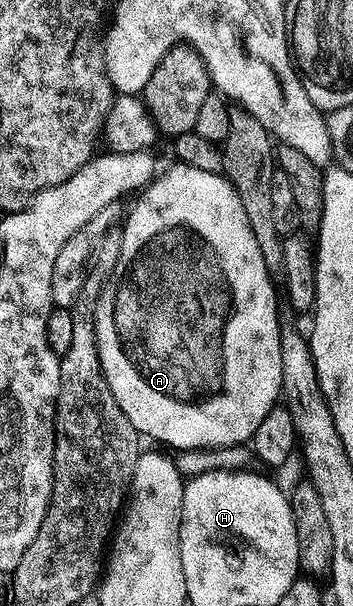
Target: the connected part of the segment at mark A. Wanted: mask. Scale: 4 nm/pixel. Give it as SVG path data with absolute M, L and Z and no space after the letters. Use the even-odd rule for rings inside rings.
M175 164L168 171L157 173L156 177L139 191L132 211L122 222L122 246L116 266L104 283L100 297L96 299L94 321L96 324L96 352L100 357L100 367L104 373L118 408L126 412L126 420L145 439L153 438L164 446L174 446L177 451L229 448L239 442L247 443L254 428L262 422L266 412L277 405L282 398L282 356L280 352L280 315L276 310L276 290L272 287L273 275L254 240L250 220L246 220L246 208L238 200L236 190L223 173L202 171L199 168Z

